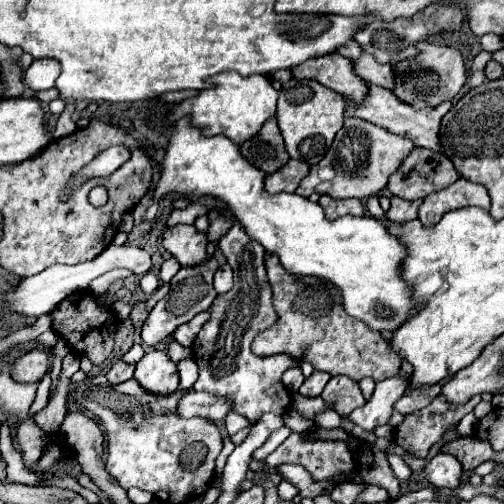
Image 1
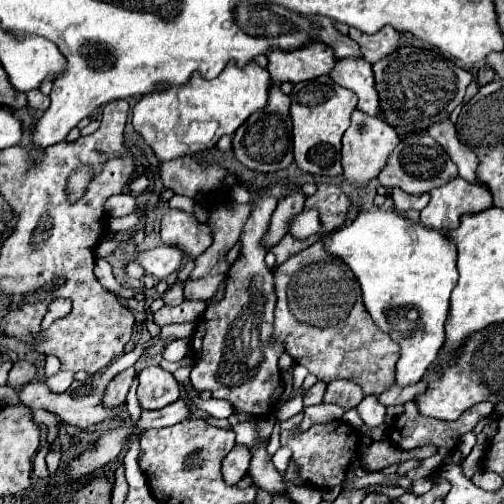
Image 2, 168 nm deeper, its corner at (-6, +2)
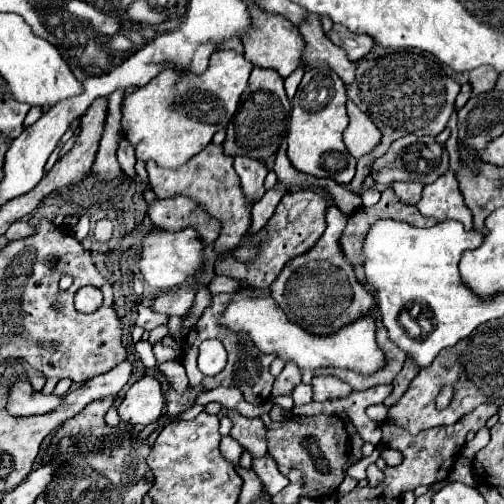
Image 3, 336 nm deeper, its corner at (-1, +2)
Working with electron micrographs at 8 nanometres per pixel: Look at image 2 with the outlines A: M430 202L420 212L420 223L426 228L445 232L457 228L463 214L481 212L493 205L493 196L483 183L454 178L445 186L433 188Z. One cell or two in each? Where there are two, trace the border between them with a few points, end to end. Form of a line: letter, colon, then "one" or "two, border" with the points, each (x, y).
A: one

